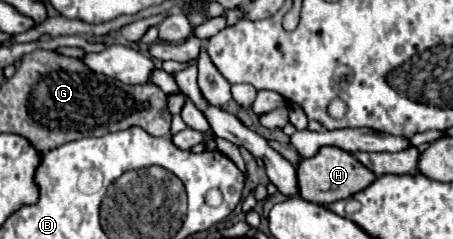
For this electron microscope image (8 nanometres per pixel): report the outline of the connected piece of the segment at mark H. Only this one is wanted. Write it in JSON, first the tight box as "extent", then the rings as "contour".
{"extent":[298,146,376,204],"contour":[[[324,146],[324,148],[320,148],[320,152],[316,156],[304,158],[298,164],[300,196],[314,204],[330,204],[336,200],[350,198],[352,194],[364,190],[374,180],[376,180],[376,176],[372,170],[368,170],[364,164],[360,164],[350,152],[344,152],[334,146]]]}

